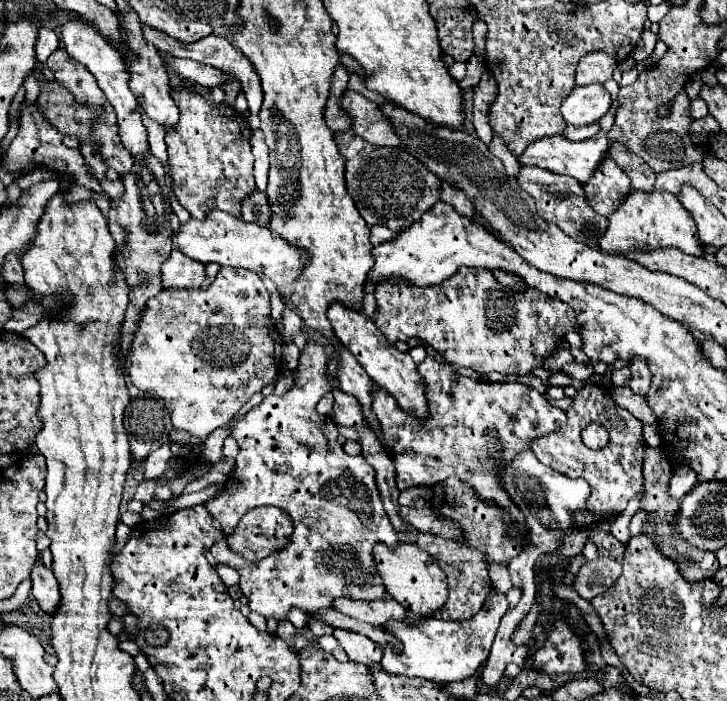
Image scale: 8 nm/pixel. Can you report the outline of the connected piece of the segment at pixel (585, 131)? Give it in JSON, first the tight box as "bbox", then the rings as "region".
{"bbox":[563,124,599,140],"region":[[[568,124],[563,131],[563,136],[569,140],[587,140],[591,136],[595,136],[599,132],[599,124],[589,124],[581,127],[576,127]]]}

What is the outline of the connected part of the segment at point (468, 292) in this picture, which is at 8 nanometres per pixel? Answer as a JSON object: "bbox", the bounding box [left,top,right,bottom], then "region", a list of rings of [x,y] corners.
{"bbox":[373,268,577,376],"region":[[[459,268],[459,270],[457,270],[451,278],[447,278],[445,282],[435,284],[435,286],[423,286],[423,288],[413,286],[411,282],[405,282],[405,280],[401,280],[401,278],[389,278],[389,280],[385,280],[385,282],[377,284],[375,296],[377,296],[377,310],[375,310],[373,322],[377,324],[377,328],[381,330],[381,334],[383,334],[391,344],[395,344],[395,342],[399,342],[399,340],[401,340],[401,342],[407,342],[407,340],[411,340],[411,338],[425,340],[425,342],[427,342],[431,348],[435,348],[449,364],[457,364],[459,368],[471,368],[471,370],[475,370],[475,372],[479,372],[479,374],[501,372],[501,374],[511,374],[511,376],[529,376],[531,370],[537,368],[537,366],[541,366],[543,360],[545,360],[545,356],[551,354],[551,352],[559,346],[559,342],[563,340],[565,332],[567,332],[567,330],[575,330],[575,324],[577,324],[577,322],[575,322],[573,308],[571,308],[569,304],[565,304],[565,302],[561,302],[561,300],[557,300],[557,298],[549,298],[549,296],[545,296],[545,294],[541,294],[539,290],[533,290],[533,288],[527,288],[525,294],[513,294],[511,290],[505,290],[505,288],[493,278],[493,274],[491,274],[489,270],[481,270],[481,268]]]}

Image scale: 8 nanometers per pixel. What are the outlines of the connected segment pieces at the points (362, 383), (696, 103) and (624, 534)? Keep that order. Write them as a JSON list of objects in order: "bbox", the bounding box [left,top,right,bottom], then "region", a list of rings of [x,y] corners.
[{"bbox":[337,346,393,458],"region":[[[343,346],[337,348],[341,352],[341,390],[345,394],[351,394],[357,398],[357,402],[361,404],[361,410],[365,414],[365,422],[369,424],[369,428],[377,434],[381,446],[385,448],[385,452],[393,458],[393,450],[391,446],[385,442],[383,438],[383,432],[381,432],[381,426],[379,426],[379,420],[377,416],[373,414],[373,408],[371,408],[371,392],[373,392],[373,380],[367,376],[367,372],[359,366],[359,362],[347,352],[343,350]]]},{"bbox":[689,98,709,118],"region":[[[691,98],[689,100],[689,114],[691,114],[691,118],[703,118],[705,114],[709,114],[707,112],[707,106],[705,106],[705,102],[701,102],[699,98]]]},{"bbox":[609,490,645,544],"region":[[[641,490],[641,492],[627,504],[627,508],[615,518],[615,522],[613,522],[615,528],[609,530],[609,532],[611,532],[619,542],[623,542],[623,544],[627,544],[629,538],[631,538],[627,530],[629,530],[629,522],[631,522],[631,518],[633,518],[633,514],[637,512],[637,506],[641,506],[641,494],[645,494],[645,492]]]}]

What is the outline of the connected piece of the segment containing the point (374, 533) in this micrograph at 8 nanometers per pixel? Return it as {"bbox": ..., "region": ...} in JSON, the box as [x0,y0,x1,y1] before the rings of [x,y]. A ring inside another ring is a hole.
{"bbox":[205,340,399,622],"region":[[[307,340],[305,350],[299,354],[299,366],[293,372],[293,386],[283,396],[265,396],[259,406],[249,410],[241,420],[231,422],[231,436],[239,442],[239,454],[235,458],[235,470],[227,480],[227,490],[217,498],[205,502],[207,512],[221,524],[223,534],[233,534],[239,518],[257,506],[277,506],[285,510],[293,522],[293,532],[289,542],[275,552],[271,558],[259,562],[247,562],[238,554],[229,550],[225,541],[219,541],[211,554],[219,564],[230,566],[239,572],[239,588],[249,600],[249,608],[265,618],[275,618],[277,622],[285,620],[291,608],[299,608],[307,614],[317,610],[331,608],[335,598],[351,600],[383,600],[387,590],[377,572],[373,560],[373,546],[385,544],[389,548],[399,546],[399,536],[393,530],[389,516],[385,514],[377,484],[375,472],[365,462],[363,456],[347,456],[337,446],[337,426],[329,416],[317,414],[317,402],[331,390],[327,376],[327,348],[317,340]]]}

